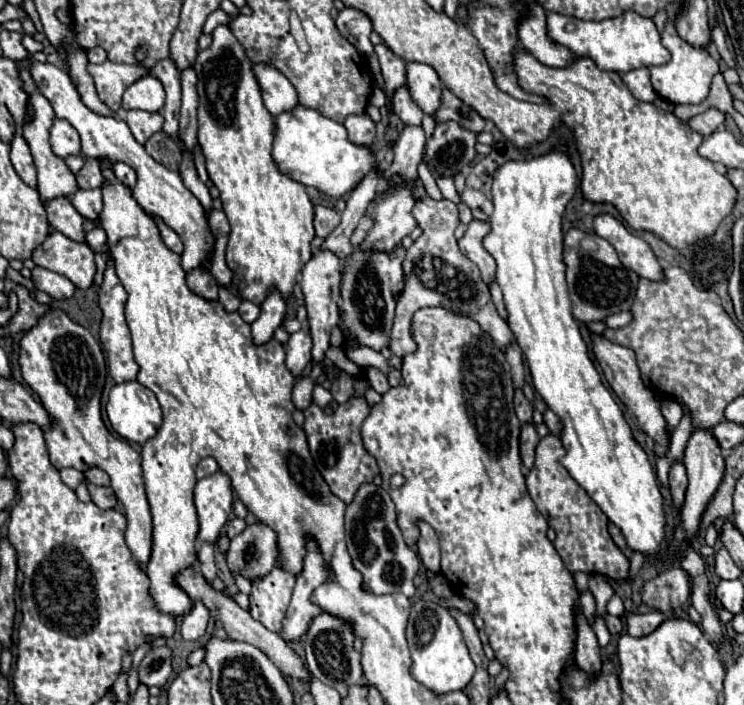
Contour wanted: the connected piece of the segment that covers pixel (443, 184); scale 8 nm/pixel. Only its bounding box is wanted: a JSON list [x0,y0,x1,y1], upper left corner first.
[435,175,461,203]

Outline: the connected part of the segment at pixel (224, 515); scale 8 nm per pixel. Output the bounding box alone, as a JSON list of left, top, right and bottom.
[195,471,233,543]

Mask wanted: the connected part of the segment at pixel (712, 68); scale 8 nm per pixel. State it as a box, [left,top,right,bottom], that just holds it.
[649,23,719,105]

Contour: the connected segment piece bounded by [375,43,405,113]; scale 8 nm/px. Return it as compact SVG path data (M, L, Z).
M383 43L375 47L375 53L379 55L379 63L381 63L381 73L385 79L385 91L387 91L387 111L391 113L391 97L393 93L405 85L405 61L401 57L397 57L389 47L385 47Z

